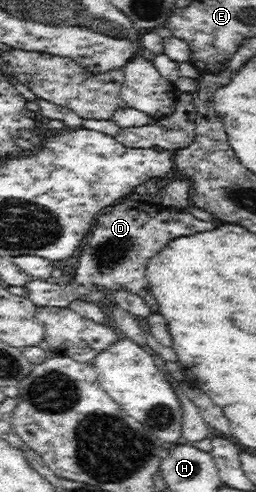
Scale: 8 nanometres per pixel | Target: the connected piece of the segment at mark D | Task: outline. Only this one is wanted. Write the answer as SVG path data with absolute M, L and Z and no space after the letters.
M141 195L127 196L103 212L92 226L90 236L78 258L73 279L66 284L47 282L33 278L25 288L35 306L69 307L79 298L100 295L101 290L130 290L141 297L152 312L159 312L159 306L149 290L146 270L148 261L168 242L180 236L192 235L203 230L213 230L213 221L203 221L191 214L190 206L171 210L162 203L152 203Z

